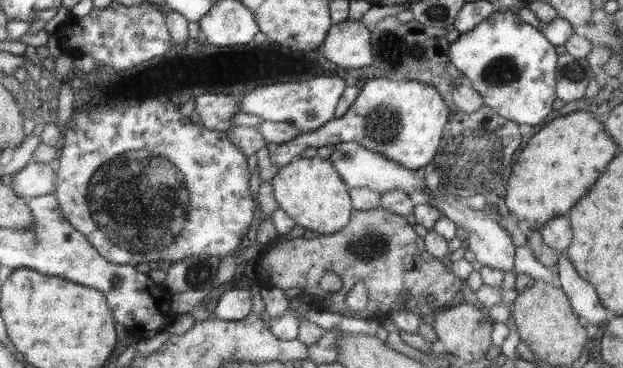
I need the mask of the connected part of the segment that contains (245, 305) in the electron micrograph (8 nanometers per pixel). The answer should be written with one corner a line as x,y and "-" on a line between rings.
243,285
224,292
219,300
209,307
211,316
227,322
243,320
251,311
252,295

